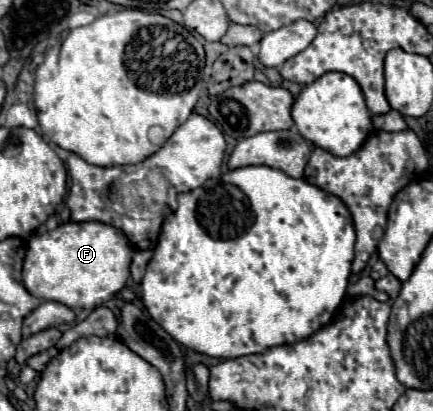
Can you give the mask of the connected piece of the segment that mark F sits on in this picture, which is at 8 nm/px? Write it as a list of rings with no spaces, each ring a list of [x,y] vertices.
[[[65,223],[53,231],[28,239],[23,261],[23,285],[45,301],[57,301],[71,309],[95,309],[119,293],[129,279],[133,249],[121,229],[105,223]]]

